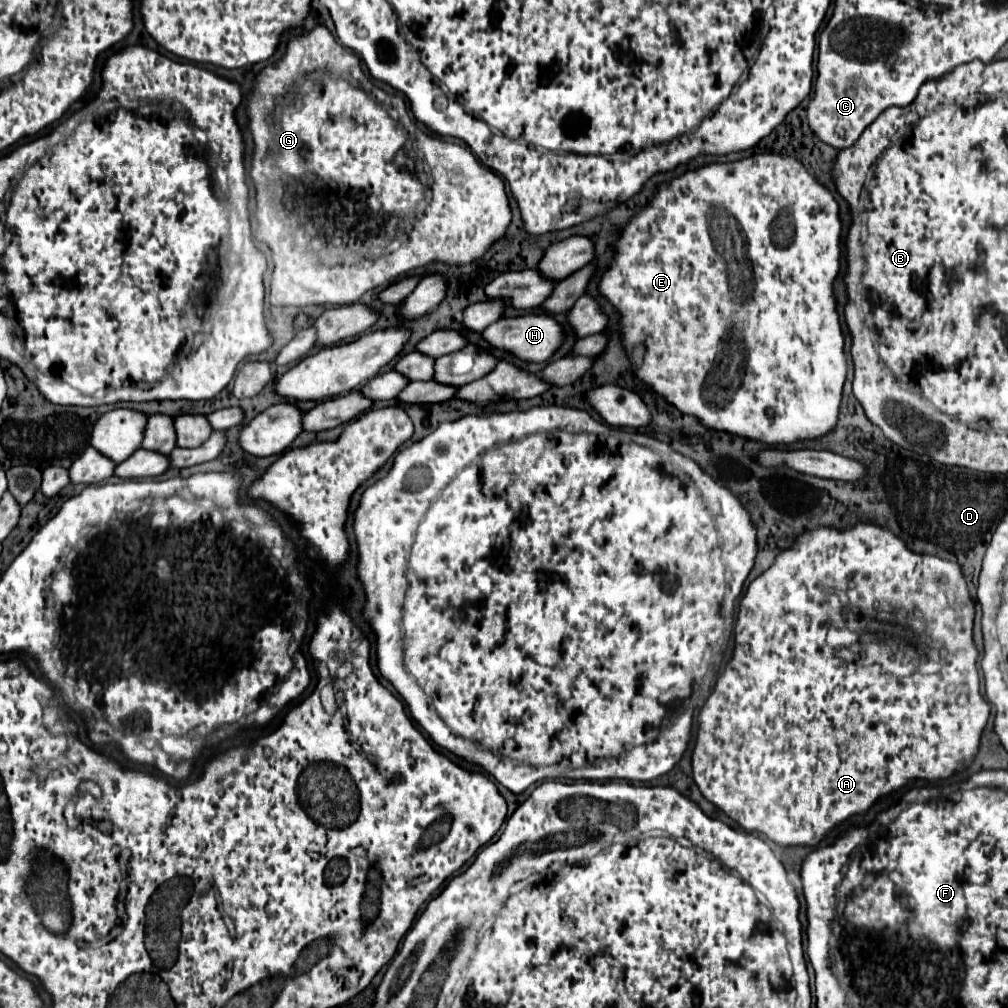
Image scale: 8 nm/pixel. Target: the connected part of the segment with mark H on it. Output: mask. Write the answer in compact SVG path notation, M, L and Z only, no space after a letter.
M534 312L534 314L514 316L514 318L502 318L494 324L490 324L482 332L482 338L492 348L504 350L522 362L546 362L554 354L554 350L562 344L564 332L562 332L562 326L552 316L548 316L544 312Z

